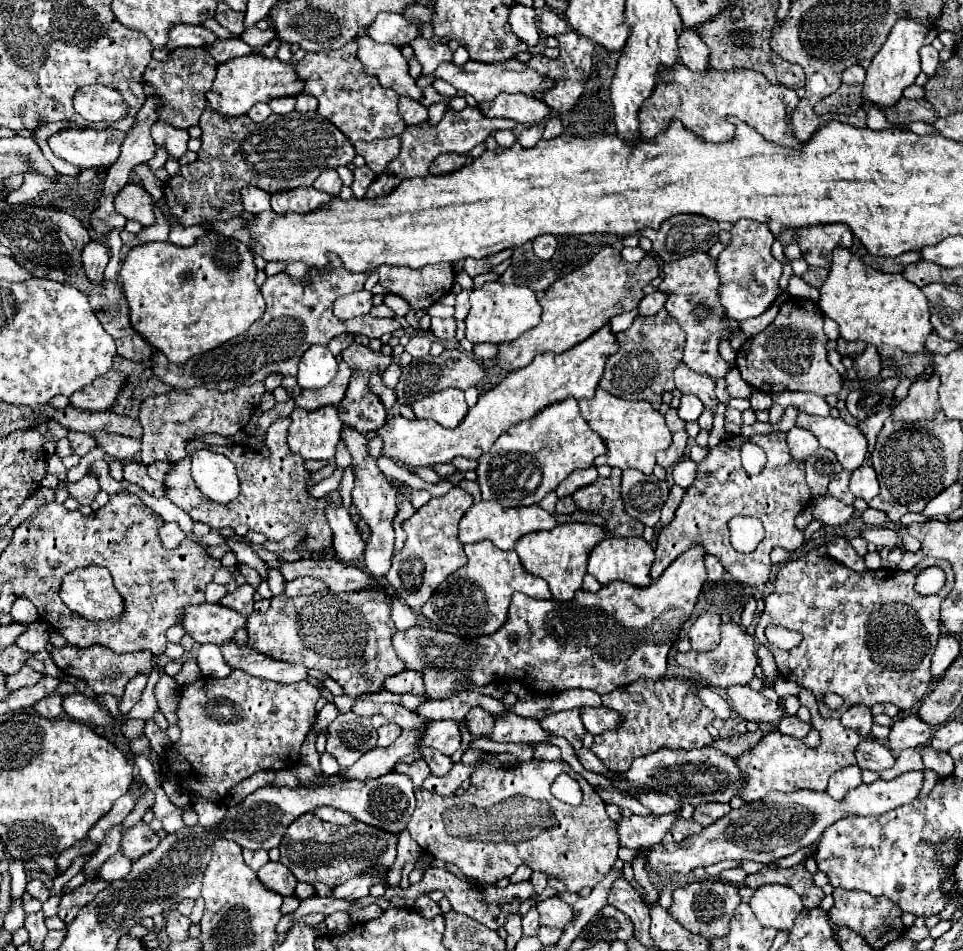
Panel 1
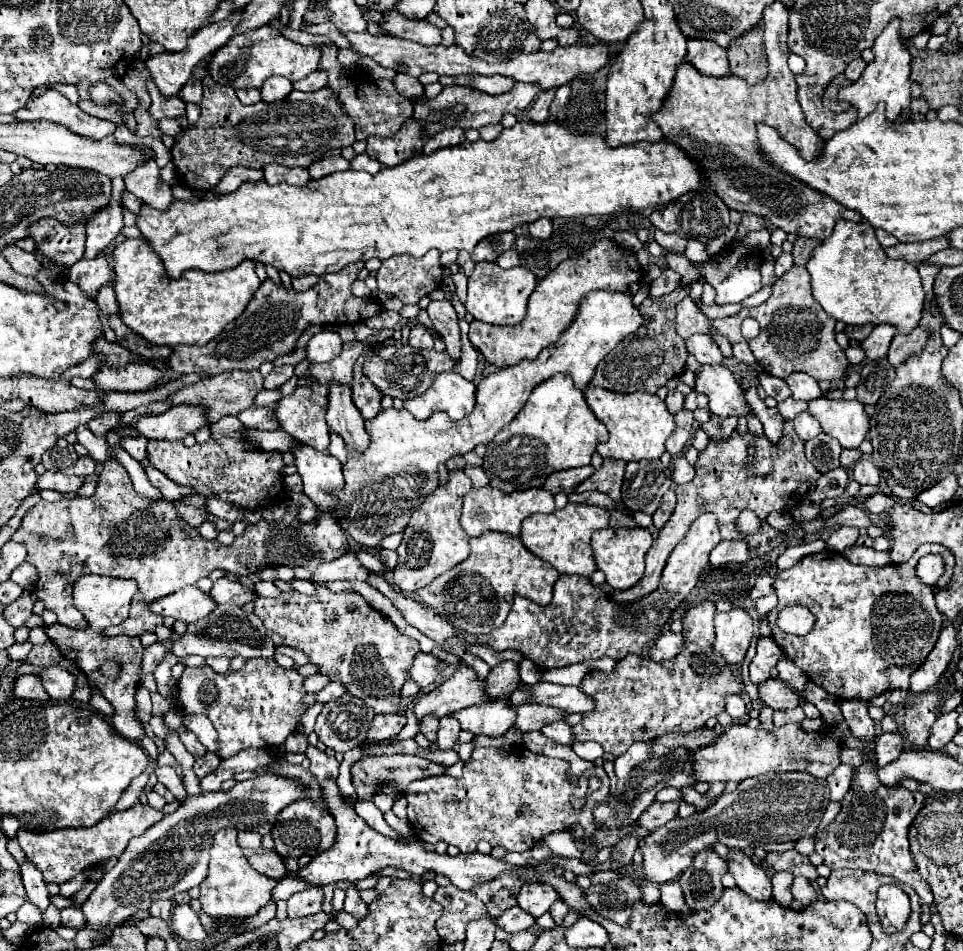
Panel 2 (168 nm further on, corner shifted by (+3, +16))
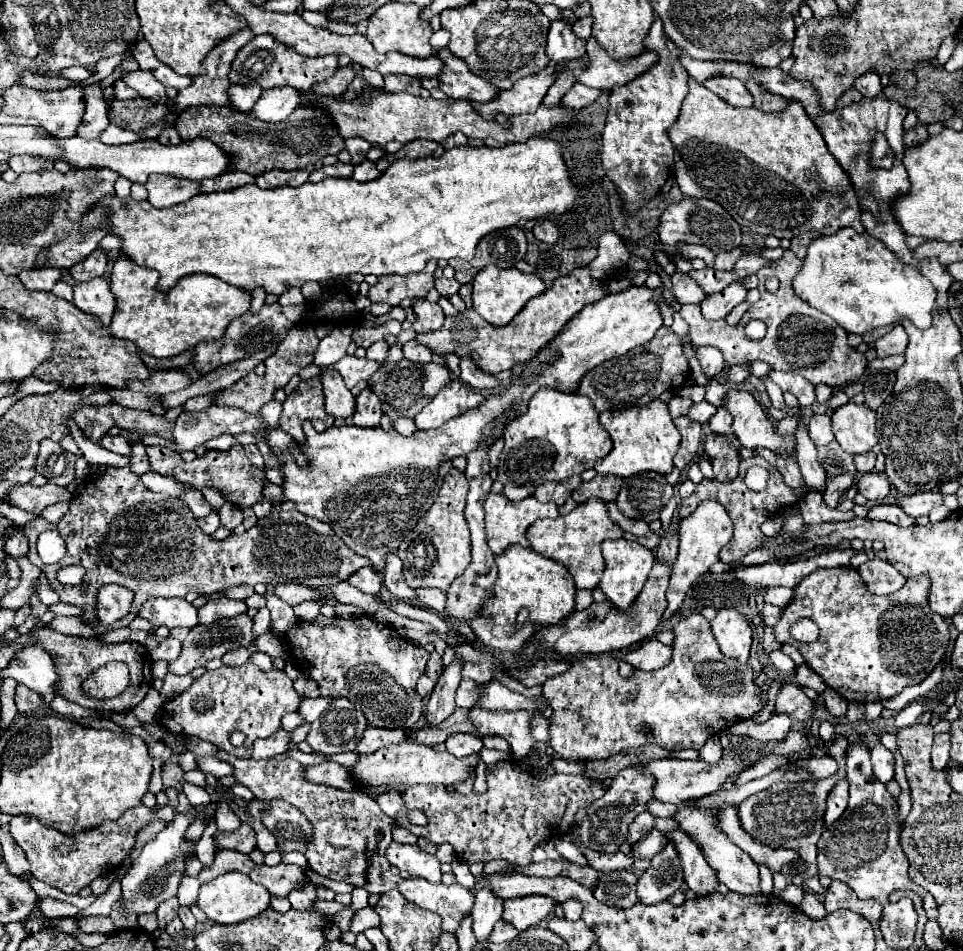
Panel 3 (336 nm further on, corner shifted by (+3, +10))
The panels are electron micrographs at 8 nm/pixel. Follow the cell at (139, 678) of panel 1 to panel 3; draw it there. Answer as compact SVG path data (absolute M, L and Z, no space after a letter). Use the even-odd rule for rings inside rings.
M169 636L169 638L165 638L165 640L159 644L159 648L151 654L151 658L153 658L153 660L171 662L171 660L175 660L179 654L181 654L181 640Z

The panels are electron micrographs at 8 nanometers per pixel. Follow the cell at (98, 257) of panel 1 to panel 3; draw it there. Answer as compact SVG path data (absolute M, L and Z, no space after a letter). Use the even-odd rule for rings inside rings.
M95 278L89 282L75 284L75 306L91 316L95 316L103 326L109 326L113 310L115 310L115 298L109 290L107 280Z

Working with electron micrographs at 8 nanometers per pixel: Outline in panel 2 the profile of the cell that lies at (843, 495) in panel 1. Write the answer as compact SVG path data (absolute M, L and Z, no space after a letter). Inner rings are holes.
M843 450L843 452L841 452L841 468L851 470L853 464L855 464L861 456L863 456L861 450Z

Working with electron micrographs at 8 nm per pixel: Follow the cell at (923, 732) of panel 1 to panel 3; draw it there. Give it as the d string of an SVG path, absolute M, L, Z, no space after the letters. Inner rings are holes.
M881 742L873 746L873 750L871 750L871 762L873 762L873 770L875 770L875 776L877 776L879 782L887 784L889 780L893 780L895 758L893 758L893 754Z

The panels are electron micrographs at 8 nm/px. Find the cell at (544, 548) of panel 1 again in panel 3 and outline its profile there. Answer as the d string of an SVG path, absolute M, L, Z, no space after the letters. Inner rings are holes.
M589 498L579 504L567 516L559 516L555 520L537 520L527 530L527 540L531 548L547 558L553 558L565 564L577 584L577 588L597 588L601 574L605 570L605 562L601 556L601 542L607 538L623 538L623 530L609 518L607 506L601 498Z

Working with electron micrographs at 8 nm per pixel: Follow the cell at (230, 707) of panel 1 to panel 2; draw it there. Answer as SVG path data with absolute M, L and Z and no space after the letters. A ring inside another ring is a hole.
M253 658L247 660L241 670L227 670L225 674L213 672L211 666L199 666L199 668L185 668L179 678L179 702L183 706L183 712L189 714L205 714L213 728L217 730L217 746L219 746L219 758L225 760L229 756L235 756L241 750L247 748L275 748L285 744L287 736L295 732L303 712L307 710L307 704L303 702L307 690L303 688L305 678L297 670L281 668L275 658Z

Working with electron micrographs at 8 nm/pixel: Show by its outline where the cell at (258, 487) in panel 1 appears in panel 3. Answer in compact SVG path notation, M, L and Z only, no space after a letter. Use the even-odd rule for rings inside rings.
M233 444L233 448L221 452L221 450L207 450L205 456L195 458L193 462L185 462L175 450L171 448L163 448L163 446L147 446L147 456L151 462L151 470L167 476L167 478L175 478L179 482L191 484L197 490L207 488L207 486L217 486L225 500L233 502L235 506L253 506L255 502L259 502L263 498L261 490L263 490L263 482L265 482L265 472L259 468L253 468L249 464L249 458L245 456L245 450L241 444Z

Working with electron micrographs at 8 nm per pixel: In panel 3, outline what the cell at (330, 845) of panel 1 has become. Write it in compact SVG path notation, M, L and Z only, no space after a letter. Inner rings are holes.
M269 802L267 814L261 814L261 822L277 838L281 852L303 852L305 846L309 846L313 826L309 826L309 820L295 806L289 806L289 802Z

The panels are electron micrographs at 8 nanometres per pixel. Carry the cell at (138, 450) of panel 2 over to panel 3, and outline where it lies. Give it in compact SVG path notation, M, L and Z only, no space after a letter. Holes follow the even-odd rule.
M105 434L99 440L99 446L103 446L109 452L115 452L115 454L123 454L123 456L131 454L131 446L129 446L127 438L123 438L123 436L109 436L109 434Z

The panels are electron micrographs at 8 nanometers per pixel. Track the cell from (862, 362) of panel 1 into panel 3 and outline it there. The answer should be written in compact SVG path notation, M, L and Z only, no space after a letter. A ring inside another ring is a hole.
M897 324L889 334L885 334L883 338L879 338L875 342L875 350L879 358L887 358L887 356L895 356L895 354L903 354L907 348L909 336L903 330L901 324Z

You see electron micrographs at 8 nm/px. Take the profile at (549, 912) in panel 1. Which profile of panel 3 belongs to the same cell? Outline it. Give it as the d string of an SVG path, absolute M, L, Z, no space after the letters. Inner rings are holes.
M523 896L505 900L503 920L515 926L515 930L523 932L531 926L541 924L553 910L555 900L549 896Z

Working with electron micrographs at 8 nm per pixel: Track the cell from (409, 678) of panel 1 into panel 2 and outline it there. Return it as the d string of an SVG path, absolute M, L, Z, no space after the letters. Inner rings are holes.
M419 652L409 666L409 680L416 682L420 689L439 682L444 683L455 673L457 665L451 665L435 654Z

